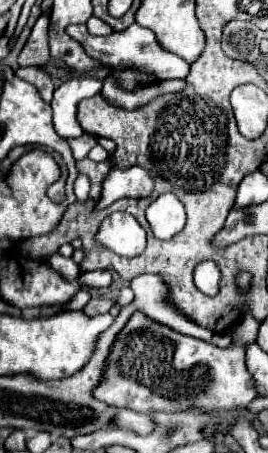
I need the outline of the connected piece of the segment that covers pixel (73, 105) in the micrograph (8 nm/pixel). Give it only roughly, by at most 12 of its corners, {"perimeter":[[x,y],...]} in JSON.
{"perimeter":[[74,78],[54,90],[54,128],[62,138],[84,134],[74,120],[80,100],[101,90],[96,78]]}

